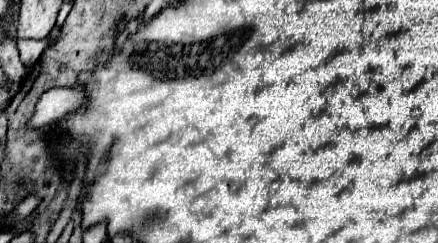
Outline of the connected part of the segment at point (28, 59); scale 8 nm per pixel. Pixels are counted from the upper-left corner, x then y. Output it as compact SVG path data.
M48 39L44 41L16 41L16 47L18 47L18 53L20 53L20 61L28 67L28 65L34 65L40 55L44 53L48 45Z

